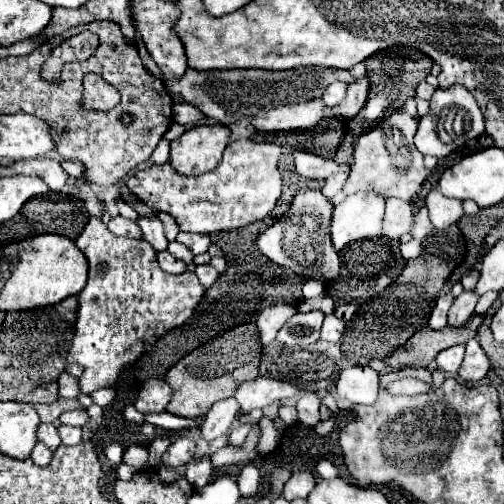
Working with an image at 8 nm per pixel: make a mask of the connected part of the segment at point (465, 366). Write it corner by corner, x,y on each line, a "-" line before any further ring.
470,339
466,343
466,357
464,357
464,361
460,365
460,371
458,371
460,379
476,383
476,381
484,379
488,371
490,371
490,359
482,351
478,339

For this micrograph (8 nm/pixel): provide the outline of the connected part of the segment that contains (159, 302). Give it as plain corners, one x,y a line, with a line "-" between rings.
90,217
86,229
76,239
76,245
88,259
88,283
86,289
82,289
78,295
76,333
66,355
66,363
80,363
84,367
80,389
88,395
90,391
112,387
124,367
132,365
140,359
140,355
148,353
168,331
186,323
194,315
194,309
204,295
204,287
200,285
194,271
184,271
180,275
164,273
158,267
156,251
150,247
150,243
146,243
144,239
112,235
102,223
101,217

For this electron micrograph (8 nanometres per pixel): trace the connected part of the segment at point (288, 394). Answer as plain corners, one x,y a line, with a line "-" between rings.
256,377
252,381
246,381
238,387
236,399
242,407
242,411
252,411
252,409
262,409
266,405
272,405
274,401
284,401
300,395
298,387
294,383
270,379
270,377

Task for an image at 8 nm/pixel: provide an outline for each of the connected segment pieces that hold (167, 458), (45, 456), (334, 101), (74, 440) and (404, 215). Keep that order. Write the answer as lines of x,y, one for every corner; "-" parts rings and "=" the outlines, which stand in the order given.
180,437
162,455
162,465
166,465
166,467
182,467
194,457
194,453
196,453
196,441
188,439
188,437
=
36,443
36,447
34,447
30,459
32,459
36,465
44,467
44,465
48,465
48,463
52,461
52,451
50,451
44,443
=
334,81
334,83
330,83
330,85
326,87
324,95
322,95
326,107
336,107
336,105
340,105
342,99
344,99
344,95
346,95
346,87
348,87
348,85
342,83
342,81
=
60,425
58,431
60,431
60,437
62,437
64,445
78,445
78,441
82,441
82,429
80,427
=
398,198
386,200
382,235
390,239
399,239
410,233
413,223
412,206
408,201

